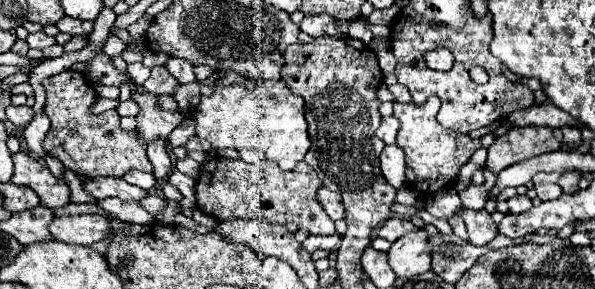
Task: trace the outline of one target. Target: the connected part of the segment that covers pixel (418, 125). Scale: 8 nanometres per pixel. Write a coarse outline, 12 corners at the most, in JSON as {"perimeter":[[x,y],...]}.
{"perimeter":[[438,97],[394,103],[406,181],[450,187],[480,139],[436,121]]}

